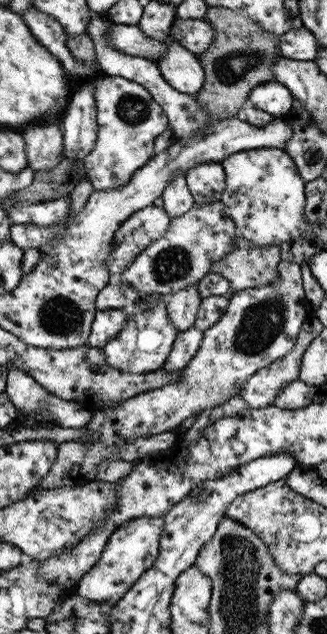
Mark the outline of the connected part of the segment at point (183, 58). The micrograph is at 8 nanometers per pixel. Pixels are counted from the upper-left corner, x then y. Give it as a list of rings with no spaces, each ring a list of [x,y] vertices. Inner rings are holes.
[[[171,38],[168,51],[157,61],[162,77],[180,93],[195,94],[205,82],[197,55]]]

